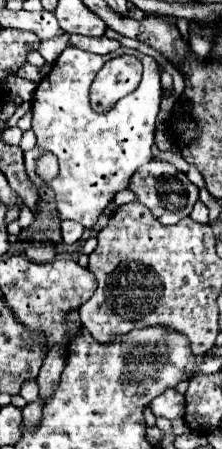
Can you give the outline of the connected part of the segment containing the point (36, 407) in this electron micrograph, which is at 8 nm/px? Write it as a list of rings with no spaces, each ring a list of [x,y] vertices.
[[[38,398],[38,400],[30,402],[30,404],[22,410],[22,414],[24,414],[24,428],[26,428],[26,430],[34,430],[34,428],[38,426],[38,422],[42,420],[42,400]]]

